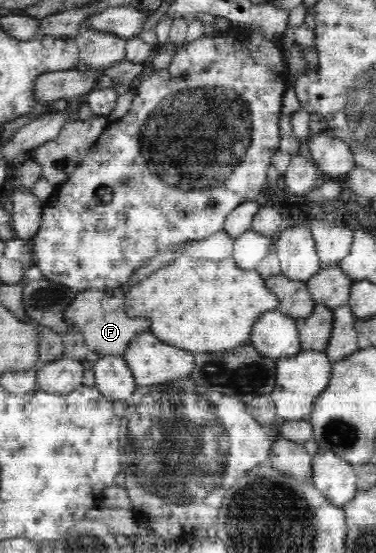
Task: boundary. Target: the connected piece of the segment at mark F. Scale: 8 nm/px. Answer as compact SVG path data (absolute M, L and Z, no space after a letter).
M121 288L111 291L81 291L65 309L63 319L77 325L77 329L85 335L84 341L93 351L97 351L97 356L122 355L137 335L150 329L149 319L133 318L126 314L125 301L126 294Z

